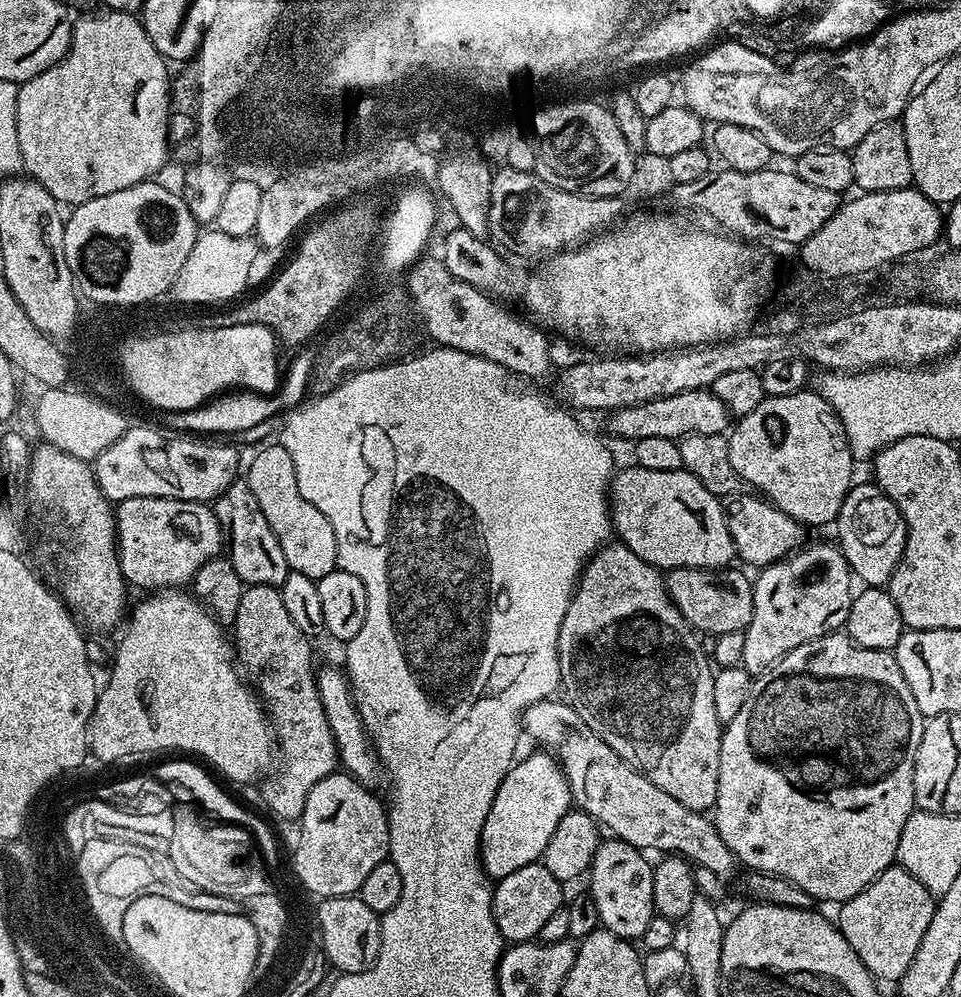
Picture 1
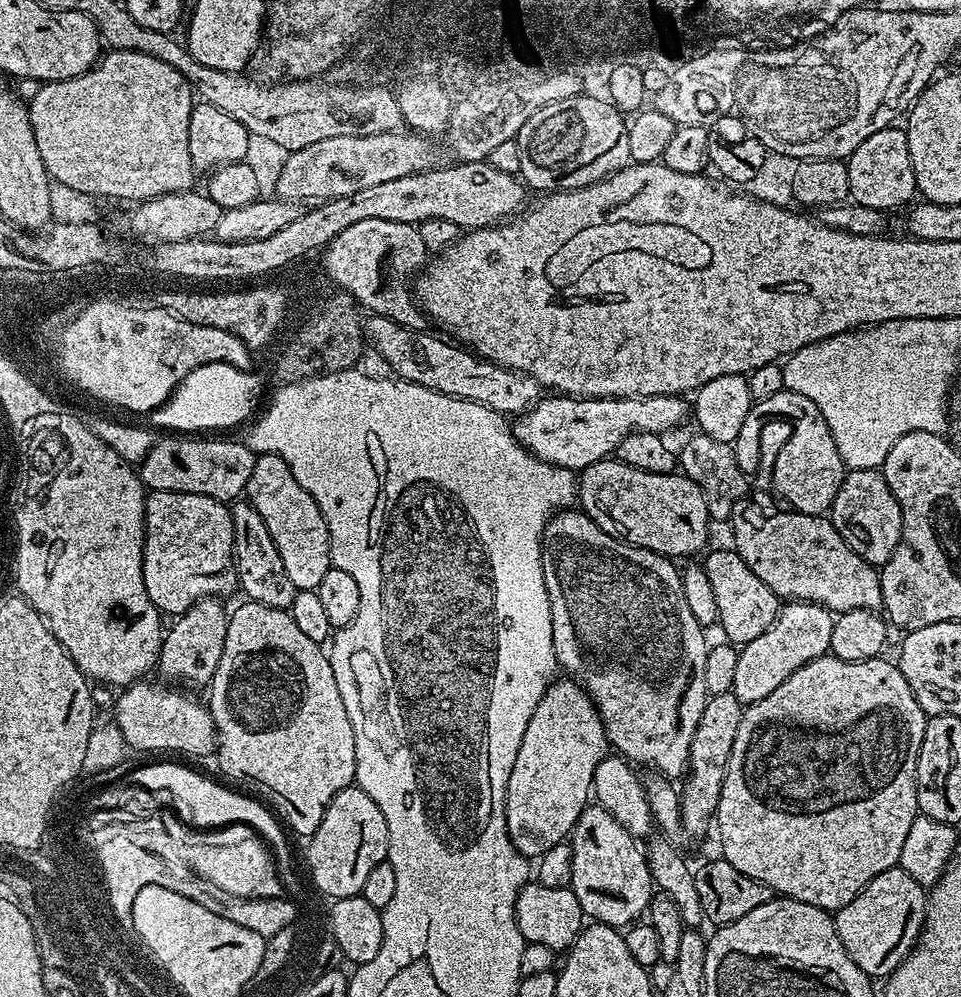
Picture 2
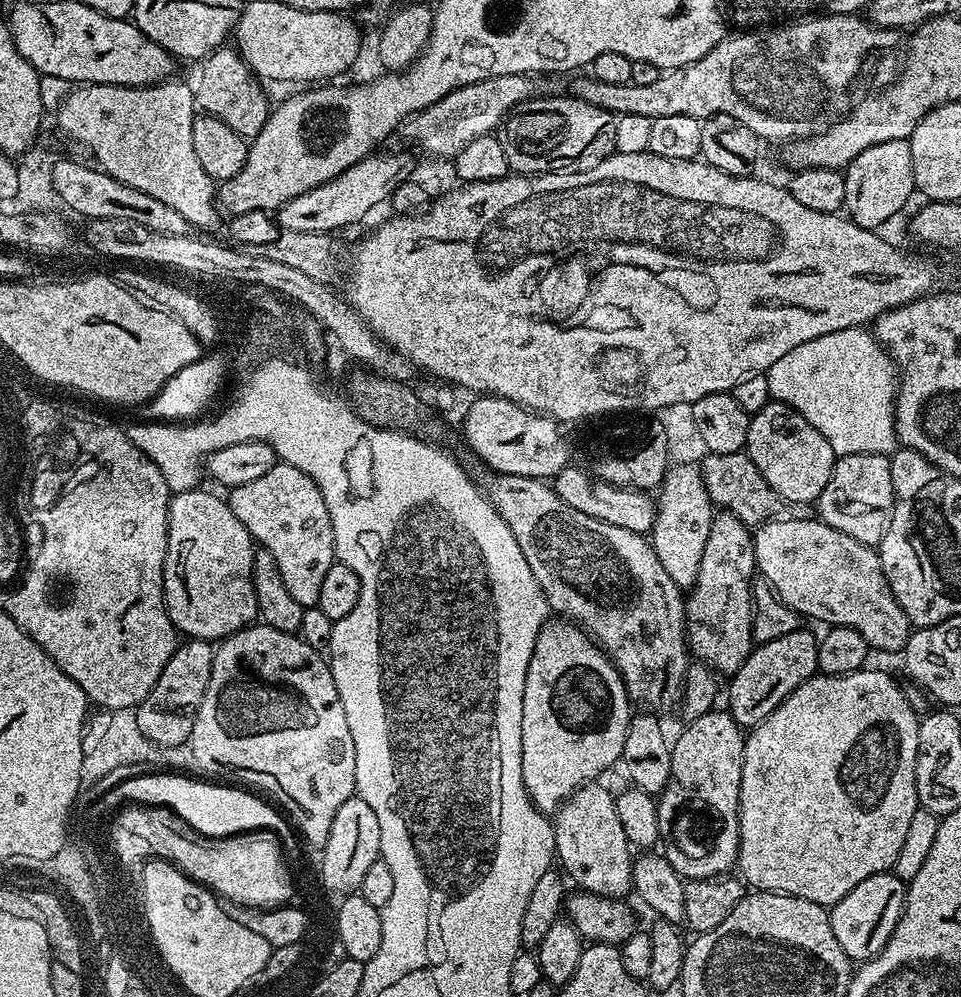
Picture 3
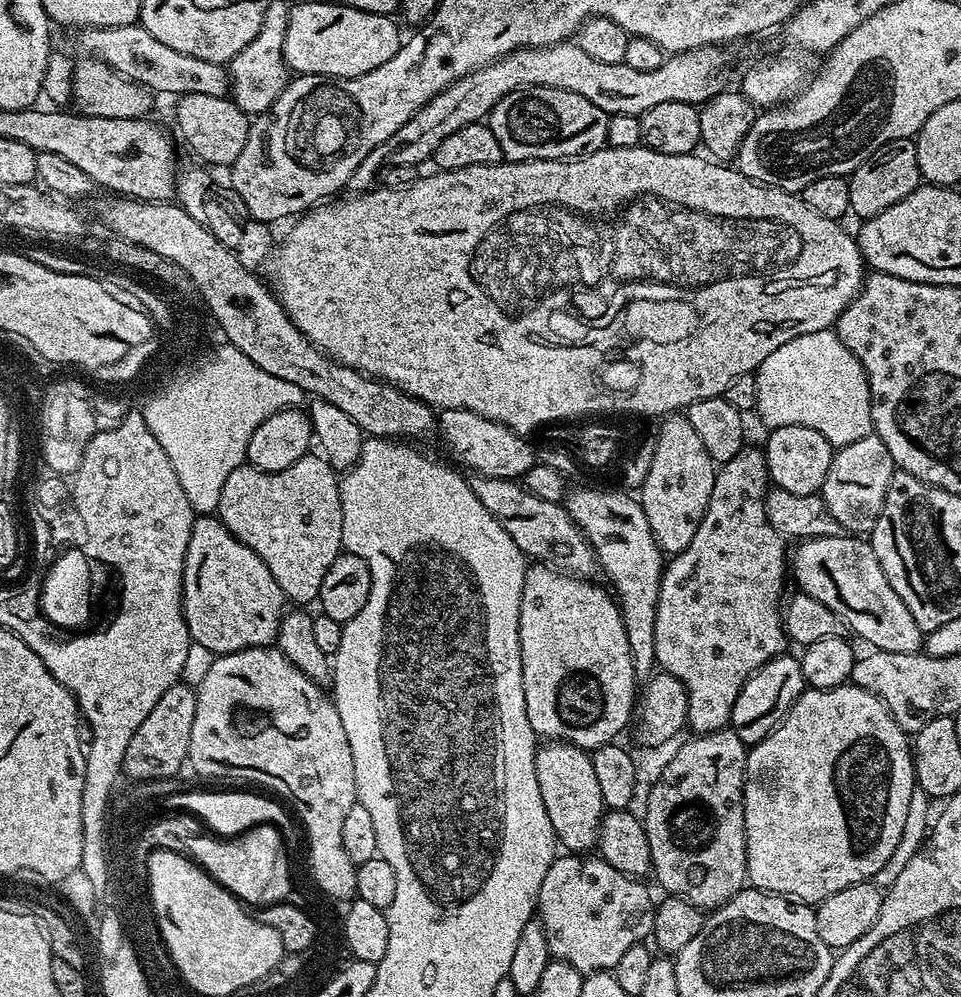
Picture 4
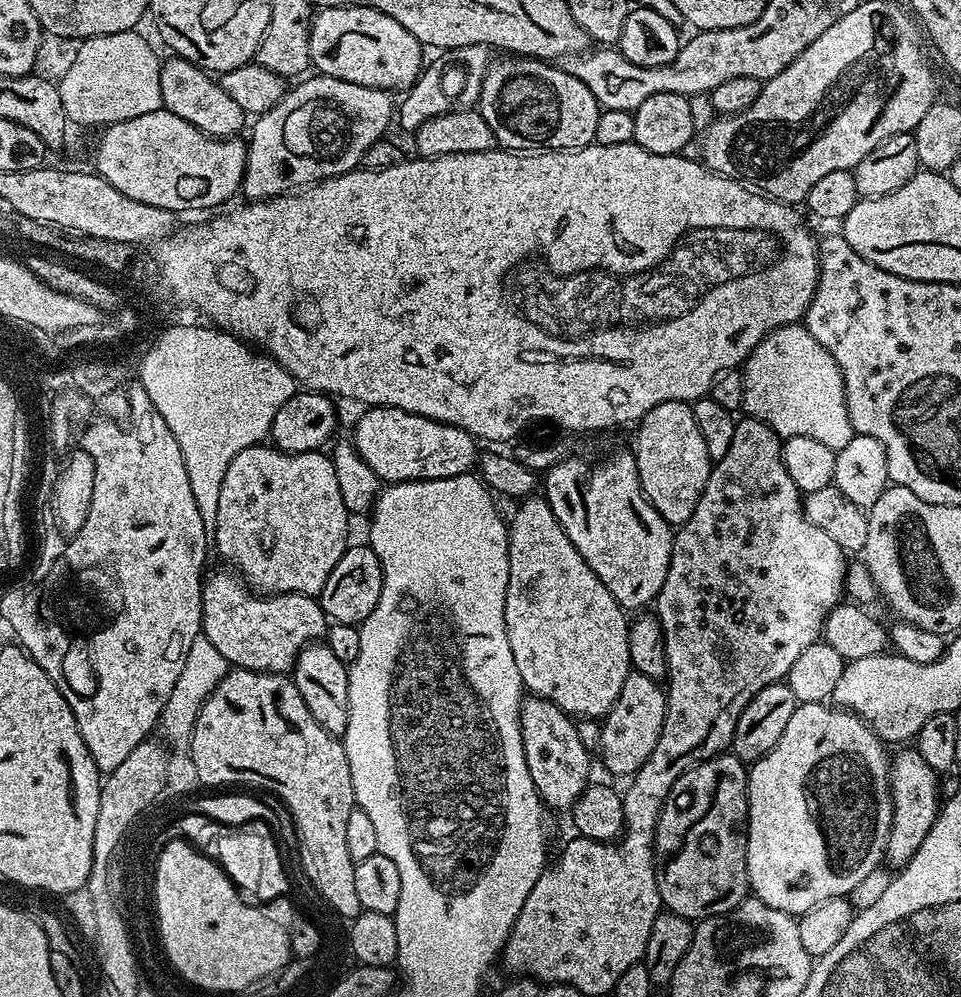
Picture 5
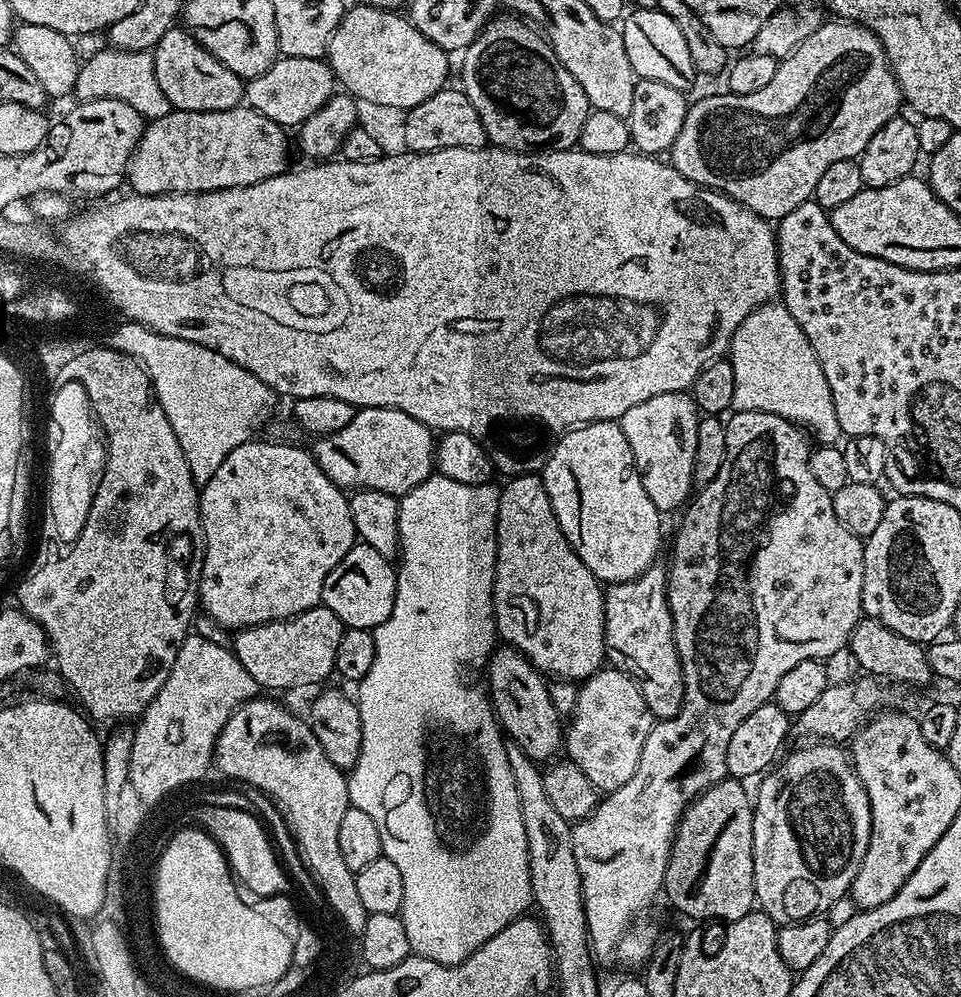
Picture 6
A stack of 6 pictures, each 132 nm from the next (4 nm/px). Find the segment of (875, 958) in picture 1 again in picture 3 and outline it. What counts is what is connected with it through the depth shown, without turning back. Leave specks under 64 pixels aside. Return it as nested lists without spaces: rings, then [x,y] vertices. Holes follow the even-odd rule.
[[[895,871],[879,872],[866,882],[858,882],[846,898],[831,905],[828,917],[834,930],[834,938],[838,938],[838,946],[853,962],[873,960],[890,942],[890,934],[894,934],[894,926],[898,926],[898,918],[904,909],[905,881],[897,878]]]

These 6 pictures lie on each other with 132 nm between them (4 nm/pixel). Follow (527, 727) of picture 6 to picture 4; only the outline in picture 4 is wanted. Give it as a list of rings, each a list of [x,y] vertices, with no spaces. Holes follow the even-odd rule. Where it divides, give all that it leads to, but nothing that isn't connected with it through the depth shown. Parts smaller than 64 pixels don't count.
[[[544,742],[536,749],[536,773],[538,774],[538,790],[542,790],[542,806],[546,806],[546,814],[550,814],[550,826],[554,826],[554,834],[561,845],[564,844],[569,853],[584,854],[595,849],[600,834],[600,822],[606,809],[602,798],[601,787],[598,786],[597,775],[594,774],[594,762],[585,749],[563,742]]]

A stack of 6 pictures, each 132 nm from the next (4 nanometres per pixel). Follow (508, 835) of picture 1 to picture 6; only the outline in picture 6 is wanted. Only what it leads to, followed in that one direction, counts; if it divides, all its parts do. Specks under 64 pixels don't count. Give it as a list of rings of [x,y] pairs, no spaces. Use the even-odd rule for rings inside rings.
[[[539,475],[513,476],[507,481],[508,485],[500,488],[500,501],[498,502],[498,514],[496,515],[496,577],[492,583],[492,606],[496,617],[496,630],[499,639],[507,647],[516,648],[531,664],[542,674],[557,680],[569,680],[583,682],[588,677],[599,672],[605,663],[604,655],[604,594],[605,589],[601,581],[594,574],[590,574],[588,567],[578,558],[578,554],[570,546],[558,518],[554,514],[554,506],[550,506],[550,498],[546,494],[546,486]]]

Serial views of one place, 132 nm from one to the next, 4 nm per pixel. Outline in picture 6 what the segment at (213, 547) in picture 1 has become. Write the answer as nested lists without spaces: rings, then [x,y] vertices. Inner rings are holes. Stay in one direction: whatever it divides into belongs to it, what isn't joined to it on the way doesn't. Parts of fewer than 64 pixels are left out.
[[[317,606],[289,620],[271,620],[253,628],[239,629],[230,647],[261,689],[308,688],[311,684],[323,685],[323,680],[335,673],[338,644],[344,631],[344,623],[334,610]]]

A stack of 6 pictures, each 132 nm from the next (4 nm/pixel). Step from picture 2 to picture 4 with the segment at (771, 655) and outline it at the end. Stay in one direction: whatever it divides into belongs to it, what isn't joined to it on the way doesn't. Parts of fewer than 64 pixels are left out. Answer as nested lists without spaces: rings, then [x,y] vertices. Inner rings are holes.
[[[788,655],[775,656],[770,662],[763,664],[742,686],[734,702],[730,727],[738,734],[738,738],[742,738],[746,746],[766,739],[784,719],[784,715],[792,709],[792,704],[799,698],[800,693],[805,691],[806,685],[800,661],[795,655],[793,657]]]

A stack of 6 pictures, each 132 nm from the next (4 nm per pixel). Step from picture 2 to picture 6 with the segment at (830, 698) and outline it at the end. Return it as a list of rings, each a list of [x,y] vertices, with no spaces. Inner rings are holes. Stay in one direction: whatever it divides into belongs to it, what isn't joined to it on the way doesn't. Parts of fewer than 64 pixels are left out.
[[[836,742],[805,745],[785,755],[759,781],[760,789],[754,792],[752,857],[756,899],[763,912],[780,926],[819,917],[838,898],[849,895],[872,837],[870,798],[852,767],[849,753]]]

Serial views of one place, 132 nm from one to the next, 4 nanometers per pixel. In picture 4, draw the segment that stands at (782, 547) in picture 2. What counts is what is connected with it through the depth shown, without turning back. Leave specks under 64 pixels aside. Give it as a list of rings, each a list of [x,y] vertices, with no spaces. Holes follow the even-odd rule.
[[[841,534],[801,540],[795,547],[796,553],[793,556],[791,553],[790,556],[790,576],[791,579],[796,579],[795,587],[810,598],[822,602],[822,606],[834,610],[834,614],[838,614],[838,618],[844,623],[845,629],[849,633],[853,632],[853,637],[861,636],[866,643],[872,644],[868,646],[881,652],[921,651],[926,639],[925,633],[921,632],[918,622],[914,622],[914,614],[910,614],[906,602],[902,602],[894,586],[890,586],[867,539],[856,534]]]

